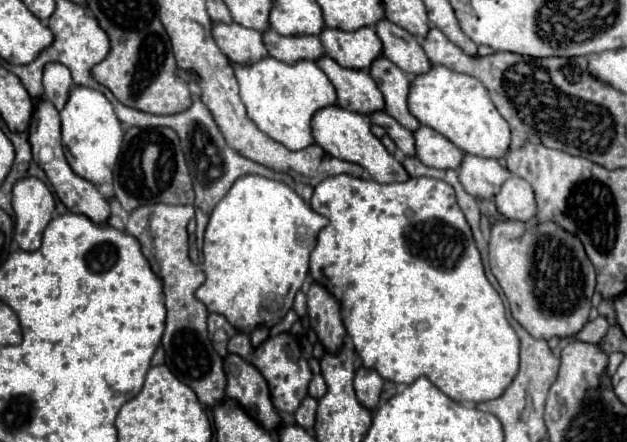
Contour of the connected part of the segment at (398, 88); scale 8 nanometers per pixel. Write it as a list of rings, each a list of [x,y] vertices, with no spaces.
[[[378,58],[370,66],[370,76],[376,80],[378,88],[386,100],[386,114],[390,114],[398,124],[408,130],[418,130],[420,122],[408,110],[408,94],[410,94],[410,78],[396,68],[388,58]]]

